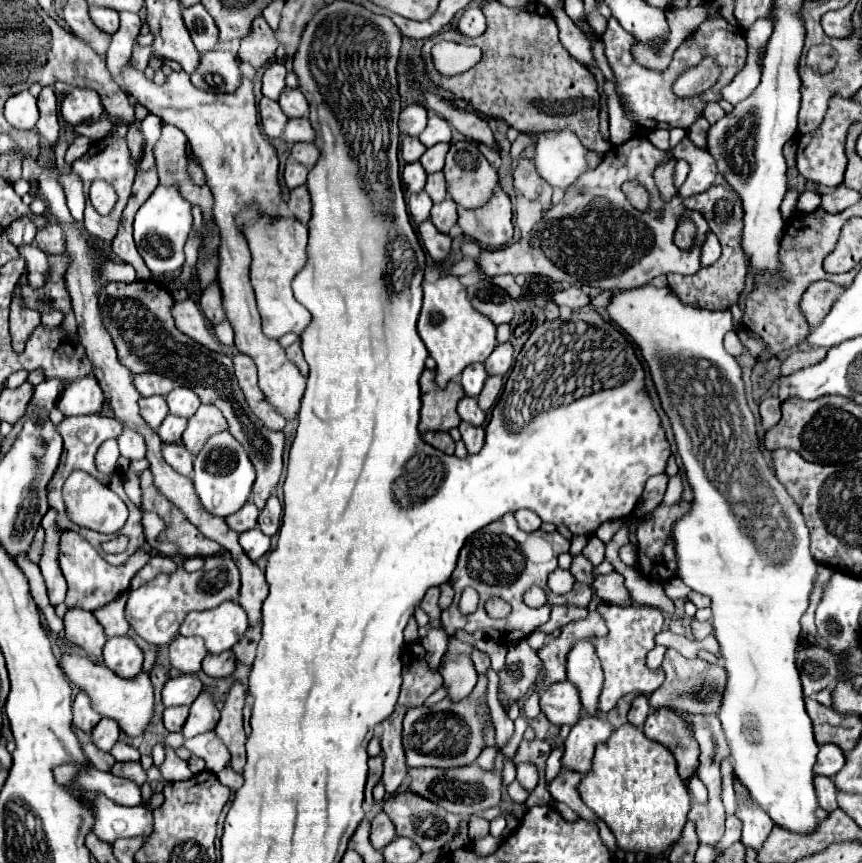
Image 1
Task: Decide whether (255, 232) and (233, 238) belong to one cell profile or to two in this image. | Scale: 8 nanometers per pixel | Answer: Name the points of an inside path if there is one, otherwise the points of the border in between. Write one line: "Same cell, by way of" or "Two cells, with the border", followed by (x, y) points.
Two cells, with the border (250, 275), (252, 255), (249, 244), (244, 236), (242, 225), (237, 221), (237, 215), (244, 208), (255, 208), (272, 222), (283, 217)

